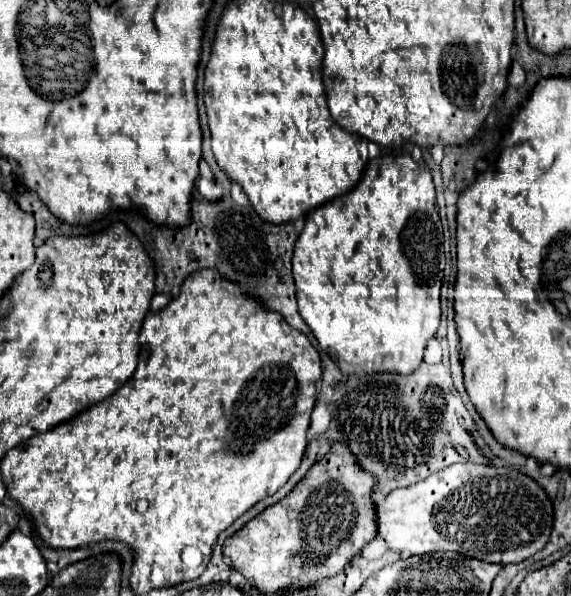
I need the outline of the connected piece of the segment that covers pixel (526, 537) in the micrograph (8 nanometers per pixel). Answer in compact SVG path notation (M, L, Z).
M456 463L374 503L378 535L396 553L456 551L486 563L522 563L550 539L554 509L544 489L512 467Z

